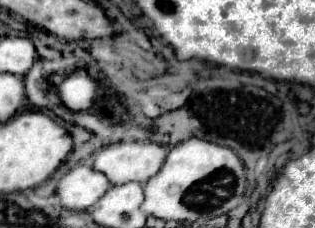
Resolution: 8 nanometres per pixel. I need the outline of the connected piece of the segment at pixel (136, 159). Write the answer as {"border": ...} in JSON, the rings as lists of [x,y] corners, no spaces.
{"border":[[[121,141],[95,153],[93,169],[107,175],[111,185],[129,181],[145,183],[151,175],[159,173],[169,147],[153,141]]]}

